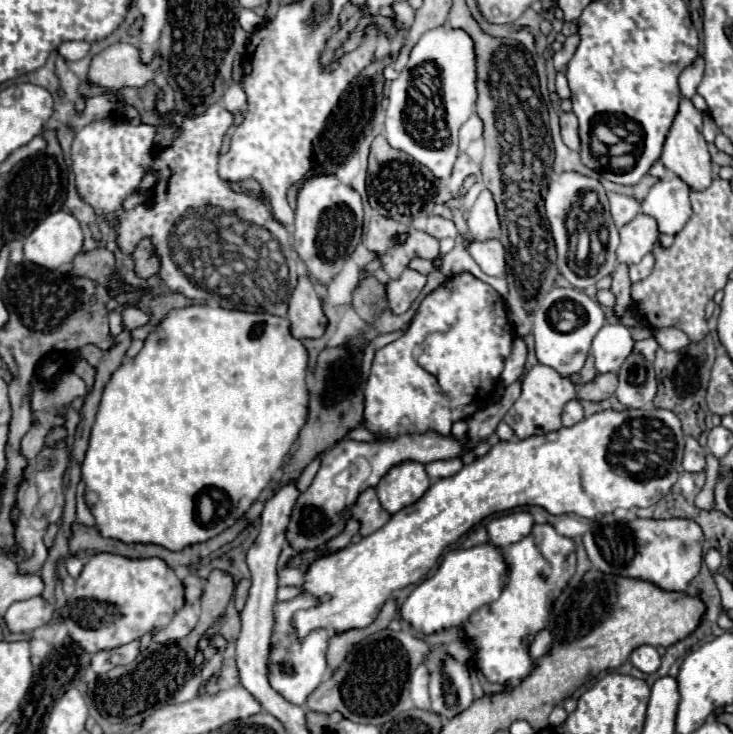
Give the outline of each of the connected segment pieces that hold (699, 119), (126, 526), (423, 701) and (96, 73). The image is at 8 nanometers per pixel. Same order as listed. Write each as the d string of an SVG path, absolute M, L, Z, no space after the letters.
M681 96L679 110L673 118L671 130L663 142L663 152L661 152L661 162L665 164L667 170L675 172L683 182L687 182L695 190L705 190L711 184L711 156L707 152L707 142L701 134L703 128L703 114L693 106L689 98Z
M187 306L171 310L145 338L141 352L125 360L119 370L107 382L107 390L103 392L99 412L95 418L95 426L91 428L91 442L81 464L83 482L87 486L87 506L97 520L97 530L105 538L115 538L121 542L141 542L141 544L159 544L167 550L183 550L185 546L205 542L229 526L233 526L239 518L245 516L249 506L259 498L263 488L271 482L273 474L281 468L285 456L289 454L293 442L297 440L301 428L307 422L309 410L309 394L305 386L307 372L307 348L303 340L291 336L289 318L279 318L273 314L247 314L241 310L225 310L211 306Z
M423 664L411 676L411 700L415 702L417 708L423 708L423 710L429 710L431 706L429 692L427 692L427 670L423 668Z
M113 44L93 58L87 82L109 90L121 90L125 86L143 88L149 80L159 76L159 66L161 58L157 54L147 66L141 64L139 50L131 44Z

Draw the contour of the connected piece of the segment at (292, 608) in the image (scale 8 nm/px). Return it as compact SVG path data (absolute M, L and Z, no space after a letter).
M299 594L293 600L287 602L275 602L275 622L273 622L273 632L271 632L271 650L269 650L269 684L273 686L275 692L279 692L287 702L303 706L307 696L323 682L327 674L327 642L329 634L327 630L311 630L307 638L299 640L295 634L295 628L291 624L293 614L301 606L319 606L319 598L311 594Z

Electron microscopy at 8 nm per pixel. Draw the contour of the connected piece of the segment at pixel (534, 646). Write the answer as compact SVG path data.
M537 632L537 634L535 634L535 638L533 638L533 642L531 642L529 654L531 654L533 658L539 658L539 656L543 656L543 654L547 652L547 646L549 646L549 642L551 642L551 636L549 636L549 632Z

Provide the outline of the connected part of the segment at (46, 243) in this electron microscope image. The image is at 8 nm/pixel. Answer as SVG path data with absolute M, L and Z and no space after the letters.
M57 210L25 238L25 260L49 270L69 264L83 248L83 232L73 214Z

